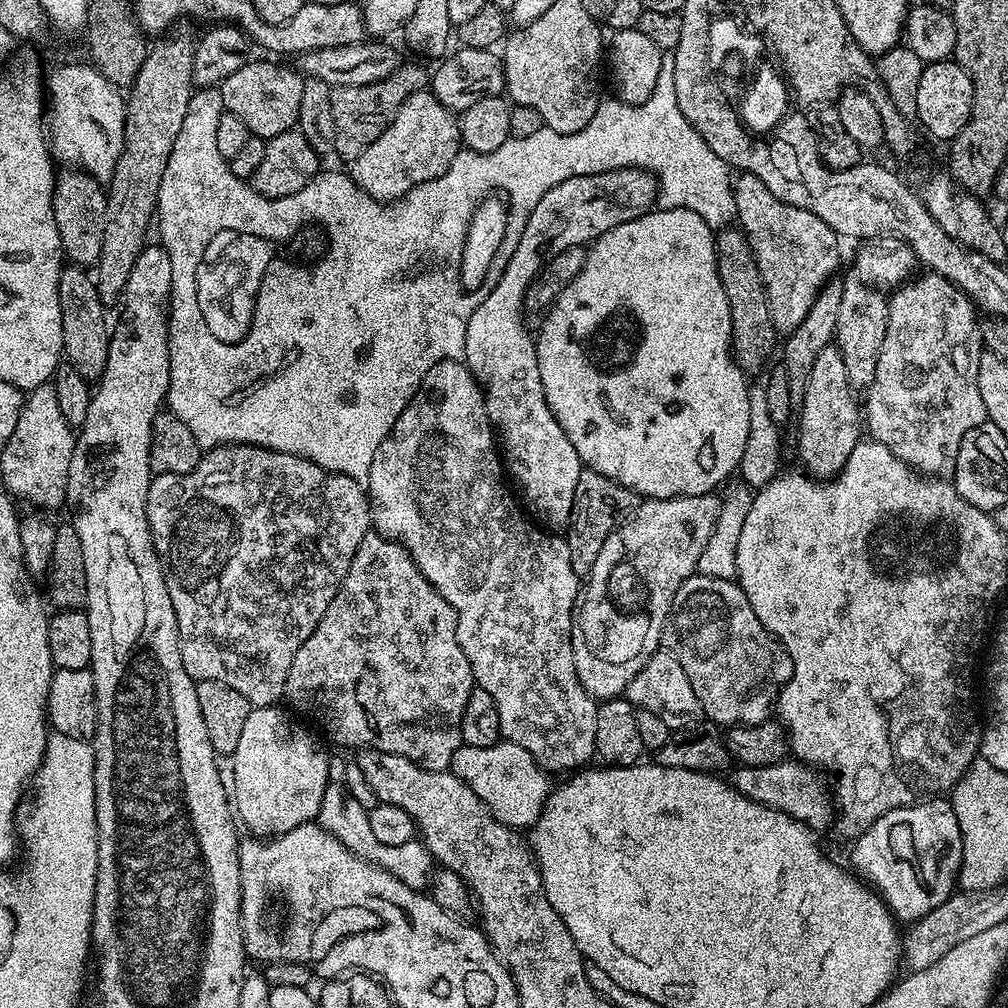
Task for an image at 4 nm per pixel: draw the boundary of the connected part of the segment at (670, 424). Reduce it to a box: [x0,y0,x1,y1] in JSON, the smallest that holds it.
[535,208,750,500]

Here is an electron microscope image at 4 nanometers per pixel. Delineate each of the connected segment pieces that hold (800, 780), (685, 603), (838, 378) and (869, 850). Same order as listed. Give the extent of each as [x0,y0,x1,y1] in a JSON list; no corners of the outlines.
[[730,758,834,830],[662,574,792,726],[798,348,862,480],[852,798,961,921]]

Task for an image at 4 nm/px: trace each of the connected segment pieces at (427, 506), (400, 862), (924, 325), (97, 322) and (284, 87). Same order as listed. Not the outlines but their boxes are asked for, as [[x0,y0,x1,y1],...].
[[366,358,598,774],[318,782,434,890],[866,270,988,478],[58,266,110,382],[218,58,305,142]]

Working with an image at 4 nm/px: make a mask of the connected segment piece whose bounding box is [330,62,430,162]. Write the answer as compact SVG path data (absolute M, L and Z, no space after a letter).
M401 63L390 78L382 78L378 82L370 82L366 86L342 86L333 88L330 94L330 107L334 113L334 146L336 147L335 155L341 156L345 162L351 162L370 146L390 126L394 114L410 98L410 94L423 92L429 87L430 72L424 69L420 64Z

